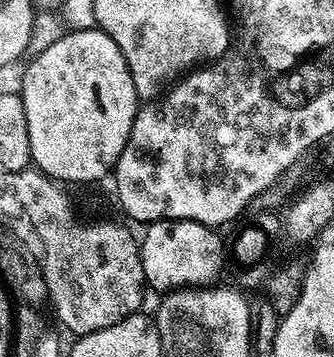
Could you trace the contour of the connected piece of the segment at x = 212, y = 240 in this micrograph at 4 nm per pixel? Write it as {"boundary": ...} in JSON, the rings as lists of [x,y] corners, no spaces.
{"boundary":[[[152,221],[141,233],[139,254],[141,271],[148,290],[156,289],[162,295],[170,290],[214,282],[223,269],[225,241],[218,237],[210,225],[196,221]]]}

